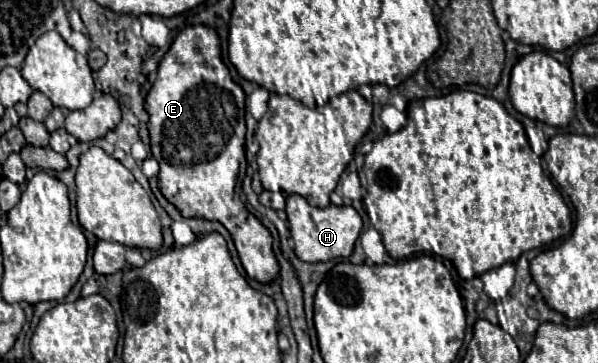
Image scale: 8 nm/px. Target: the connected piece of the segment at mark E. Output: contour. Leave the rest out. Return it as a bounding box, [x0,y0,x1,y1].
[146,25,280,283]

